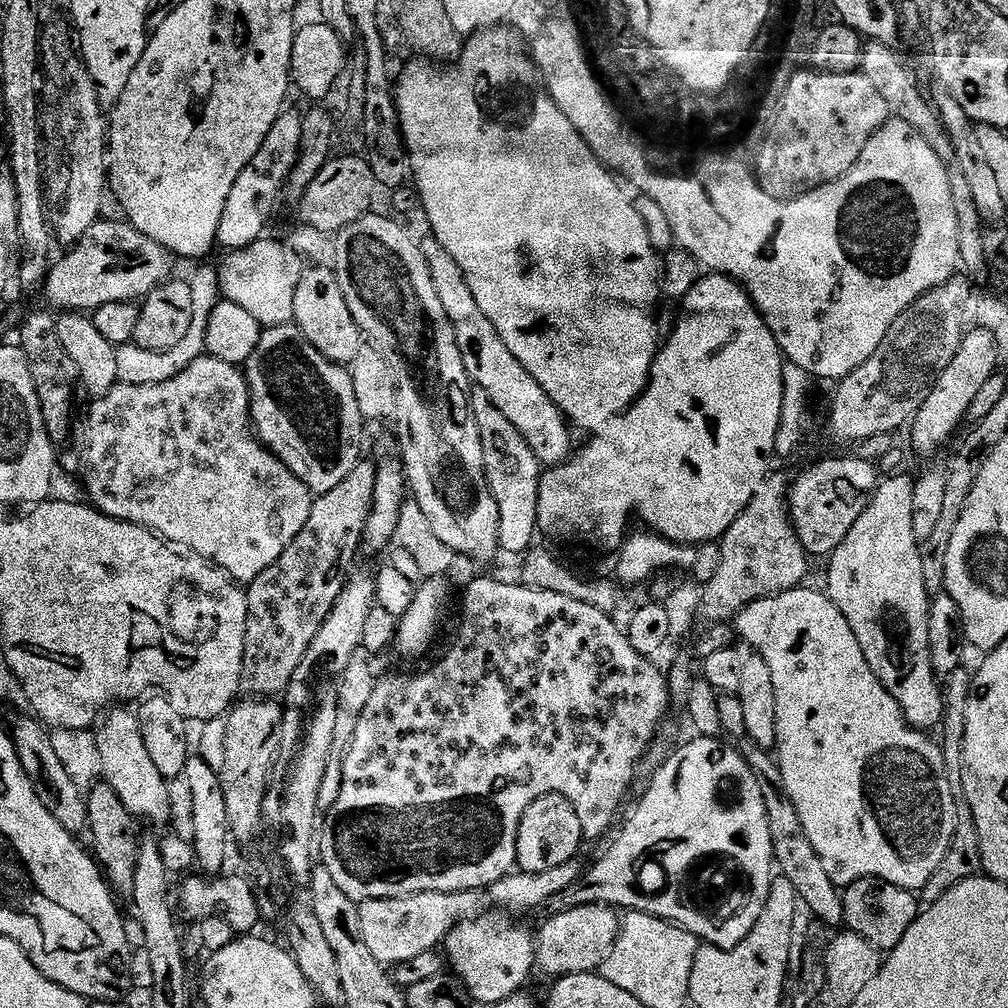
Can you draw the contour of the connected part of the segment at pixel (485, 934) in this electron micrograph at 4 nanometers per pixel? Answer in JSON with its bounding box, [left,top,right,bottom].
[442,910,537,1006]

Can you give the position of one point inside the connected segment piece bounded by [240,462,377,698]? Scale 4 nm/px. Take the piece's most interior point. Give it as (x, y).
(288, 603)

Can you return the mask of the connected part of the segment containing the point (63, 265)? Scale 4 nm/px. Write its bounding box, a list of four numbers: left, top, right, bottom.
[42,220,174,314]

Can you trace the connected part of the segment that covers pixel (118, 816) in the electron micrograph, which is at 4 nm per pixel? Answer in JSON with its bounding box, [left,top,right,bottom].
[87,783,139,894]

